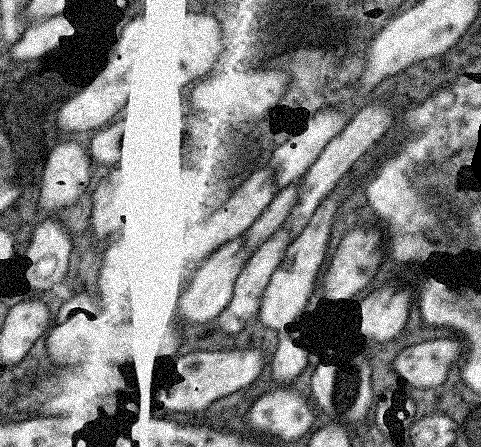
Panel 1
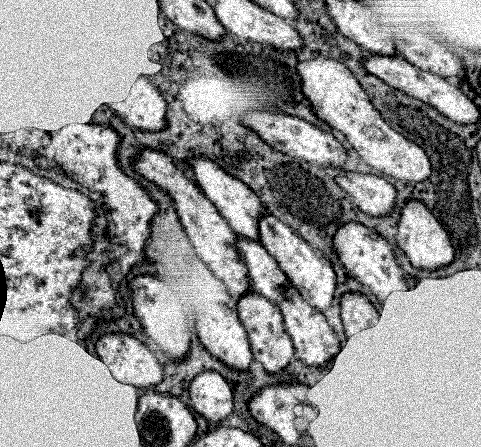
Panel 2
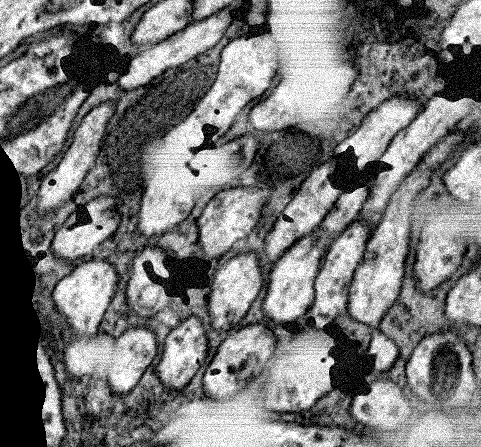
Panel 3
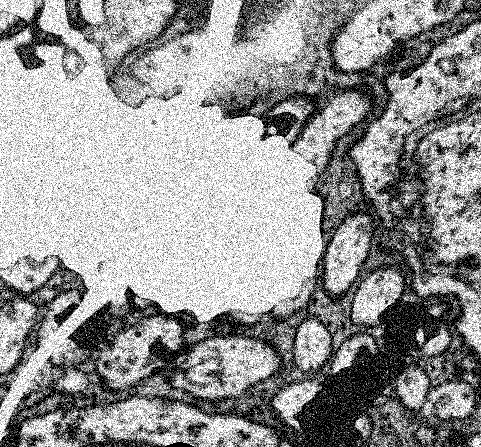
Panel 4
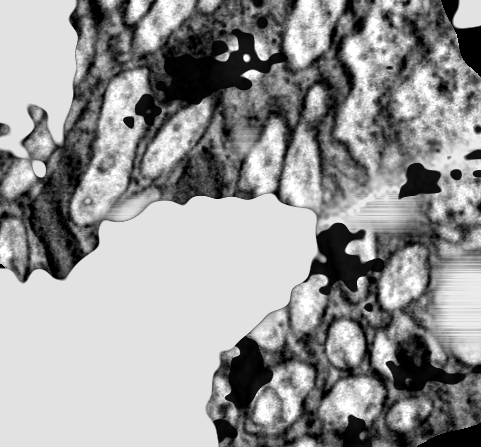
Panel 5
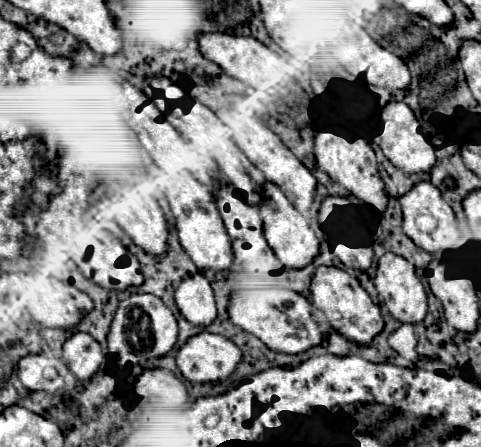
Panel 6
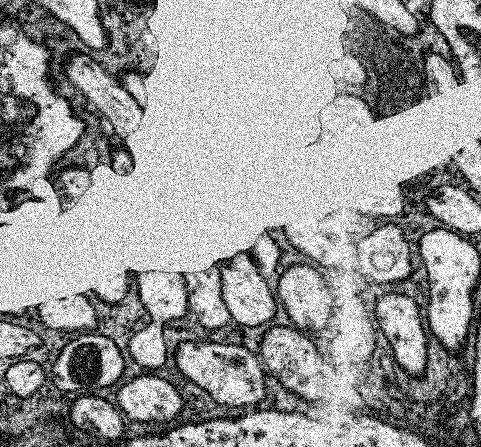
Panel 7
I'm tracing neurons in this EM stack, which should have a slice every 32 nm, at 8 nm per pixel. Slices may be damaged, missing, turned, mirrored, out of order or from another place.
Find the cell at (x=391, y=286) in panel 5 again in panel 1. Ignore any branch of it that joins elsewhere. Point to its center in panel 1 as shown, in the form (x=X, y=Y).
(x=381, y=316)

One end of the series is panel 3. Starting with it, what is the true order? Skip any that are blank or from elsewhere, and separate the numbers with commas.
3, 1, 7, 6, 4, 2, 5

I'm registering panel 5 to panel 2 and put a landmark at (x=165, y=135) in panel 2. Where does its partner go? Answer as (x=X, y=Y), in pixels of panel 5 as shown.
(x=298, y=73)

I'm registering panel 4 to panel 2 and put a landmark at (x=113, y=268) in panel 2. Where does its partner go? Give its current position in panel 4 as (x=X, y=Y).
(x=386, y=207)

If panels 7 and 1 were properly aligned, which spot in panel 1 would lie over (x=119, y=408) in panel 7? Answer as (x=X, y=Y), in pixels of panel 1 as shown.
(x=307, y=435)

